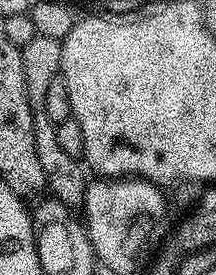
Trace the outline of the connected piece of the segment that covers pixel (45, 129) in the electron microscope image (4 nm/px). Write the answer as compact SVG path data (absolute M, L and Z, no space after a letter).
M37 33L31 40L31 44L20 47L20 51L21 59L23 60L23 76L27 80L27 96L34 108L37 108L33 111L35 148L39 152L39 164L43 164L45 181L54 199L57 199L67 207L77 208L85 200L86 167L78 159L67 156L67 152L63 152L63 147L59 145L57 137L55 137L55 132L57 131L55 123L47 120L47 112L40 109L43 100L47 100L47 87L51 85L51 80L58 78L61 73L61 44L62 39Z

